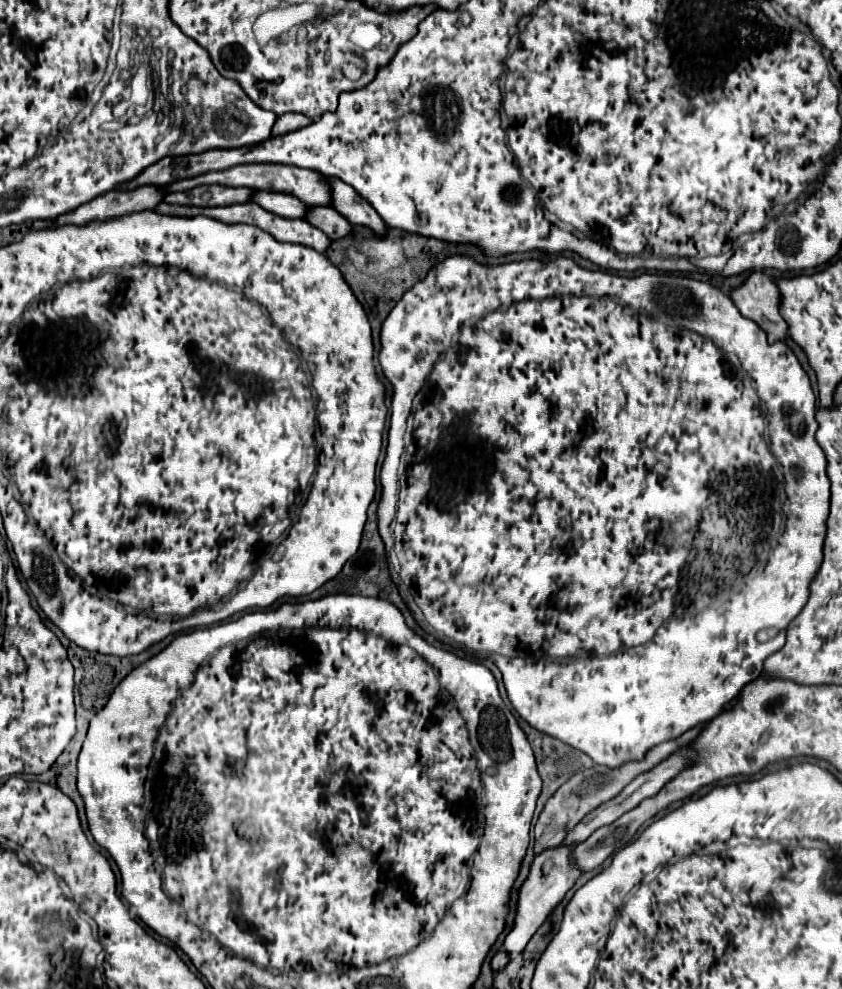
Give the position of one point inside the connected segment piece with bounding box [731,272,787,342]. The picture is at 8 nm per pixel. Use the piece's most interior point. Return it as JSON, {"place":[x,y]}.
{"place":[757,298]}

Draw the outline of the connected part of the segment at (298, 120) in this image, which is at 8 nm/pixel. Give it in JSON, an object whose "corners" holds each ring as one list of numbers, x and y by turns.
{"corners":[[285,114,285,116,279,116,273,130,271,130,271,136,283,136,283,134,289,134,293,130,299,130,303,126,309,126,309,118,305,118,303,114]]}

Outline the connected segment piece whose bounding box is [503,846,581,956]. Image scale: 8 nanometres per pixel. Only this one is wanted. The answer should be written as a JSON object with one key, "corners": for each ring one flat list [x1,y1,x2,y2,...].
{"corners":[[559,846,559,848,549,848,549,850,541,852,539,856,535,856,535,860,531,864,531,870,529,870,529,876,523,882,523,886,519,888,517,914,515,914,513,928,511,928,511,932,503,940,503,950,509,956,517,956,517,954,521,954,525,950,527,942,537,932,537,928,545,922,549,912,563,900,567,890,581,876,581,872,569,864,569,854,571,854,571,846,569,848]]}

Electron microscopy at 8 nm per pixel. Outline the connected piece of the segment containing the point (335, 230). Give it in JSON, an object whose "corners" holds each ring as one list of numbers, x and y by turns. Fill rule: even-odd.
{"corners":[[309,206,305,212,305,220,311,226,325,232,331,240,343,238,345,234,351,232,351,224,345,218,341,218,341,214,337,214,329,206]]}

